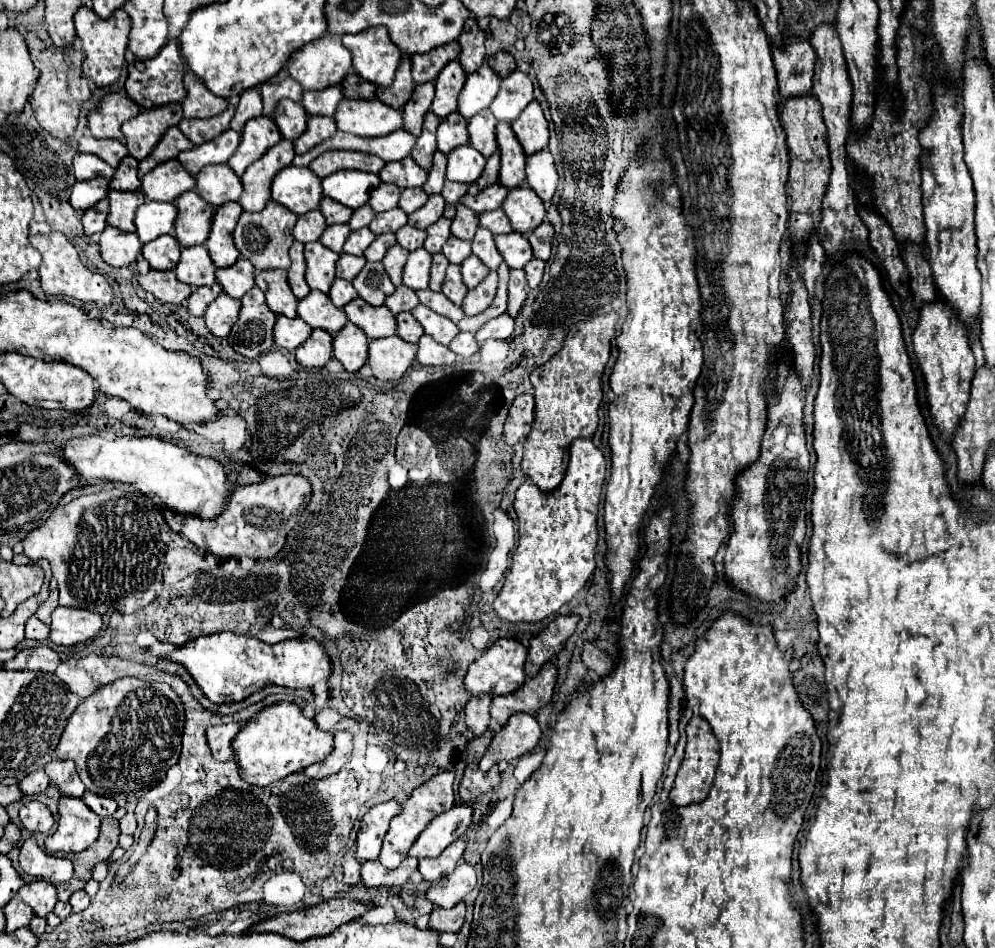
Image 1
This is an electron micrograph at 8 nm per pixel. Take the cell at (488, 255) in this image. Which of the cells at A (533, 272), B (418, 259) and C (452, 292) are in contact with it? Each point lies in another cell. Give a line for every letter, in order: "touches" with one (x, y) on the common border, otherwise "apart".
A: apart
B: apart
C: apart

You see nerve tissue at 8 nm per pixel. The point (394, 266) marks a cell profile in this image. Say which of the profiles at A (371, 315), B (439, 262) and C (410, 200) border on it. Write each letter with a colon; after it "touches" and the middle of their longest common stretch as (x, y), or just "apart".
A: apart
B: apart
C: apart

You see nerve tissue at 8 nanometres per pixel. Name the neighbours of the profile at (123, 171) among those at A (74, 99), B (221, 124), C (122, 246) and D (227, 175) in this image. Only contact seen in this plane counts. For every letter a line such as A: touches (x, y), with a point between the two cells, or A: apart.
A: apart
B: apart
C: apart
D: apart

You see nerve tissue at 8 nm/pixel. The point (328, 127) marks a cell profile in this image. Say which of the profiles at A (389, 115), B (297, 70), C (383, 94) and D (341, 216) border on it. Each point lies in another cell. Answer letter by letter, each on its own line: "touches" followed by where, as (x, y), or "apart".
A: touches (335, 122)
B: apart
C: apart
D: apart

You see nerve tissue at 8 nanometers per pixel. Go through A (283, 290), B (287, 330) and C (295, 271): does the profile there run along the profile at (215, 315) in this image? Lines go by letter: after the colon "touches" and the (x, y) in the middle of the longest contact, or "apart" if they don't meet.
A: apart
B: apart
C: apart

